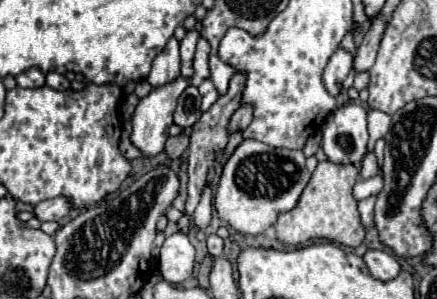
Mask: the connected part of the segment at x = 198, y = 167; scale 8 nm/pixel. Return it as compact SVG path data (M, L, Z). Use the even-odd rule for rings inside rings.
M235 73L231 83L229 83L229 91L225 95L221 95L209 111L205 111L199 121L191 127L191 145L187 149L187 157L189 157L189 185L187 185L187 203L185 203L185 215L181 217L181 221L177 223L179 229L183 233L189 233L191 229L191 215L201 199L201 193L203 189L207 187L209 183L209 171L215 163L215 157L225 149L227 145L227 139L229 139L229 133L225 131L227 123L229 123L229 115L233 115L233 111L237 111L237 107L241 107L241 91L245 87L245 75L241 73Z

